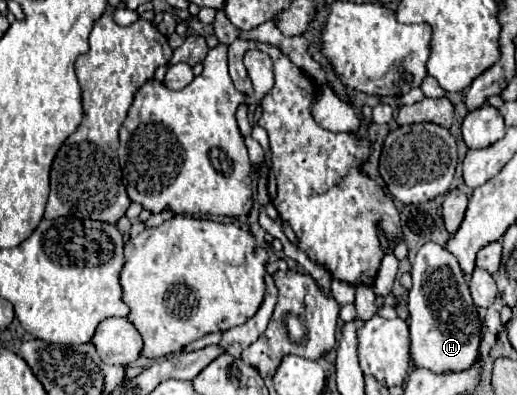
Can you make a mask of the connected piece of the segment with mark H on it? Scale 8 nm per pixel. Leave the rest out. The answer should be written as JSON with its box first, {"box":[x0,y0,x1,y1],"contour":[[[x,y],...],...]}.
{"box":[410,244,480,372],"contour":[[[424,244],[412,262],[410,310],[410,354],[414,366],[432,372],[458,372],[474,364],[480,346],[480,320],[470,298],[458,260],[440,244]]]}

